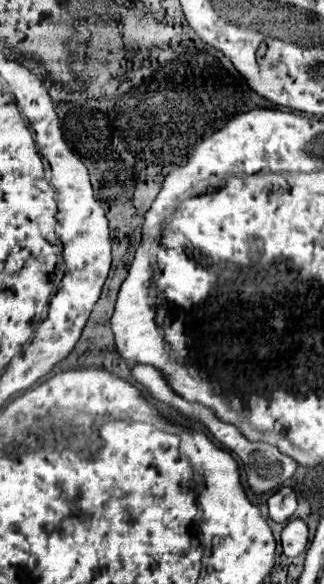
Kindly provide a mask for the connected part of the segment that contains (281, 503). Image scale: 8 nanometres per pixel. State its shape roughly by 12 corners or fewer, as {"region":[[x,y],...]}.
{"region":[[278,489],[268,499],[270,519],[288,521],[296,511],[296,493]]}

